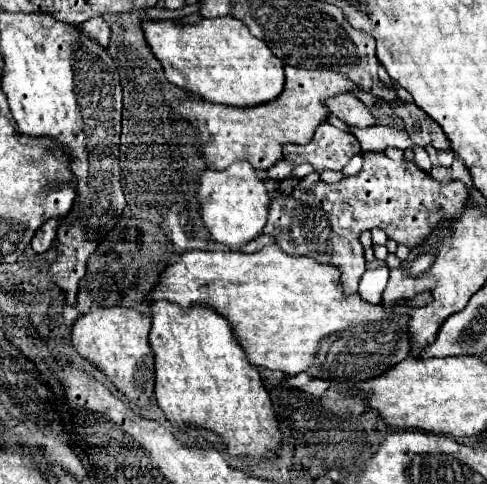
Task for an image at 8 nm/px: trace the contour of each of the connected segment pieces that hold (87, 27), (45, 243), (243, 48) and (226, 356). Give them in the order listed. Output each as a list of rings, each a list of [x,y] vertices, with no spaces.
[[[92,17],[82,23],[82,29],[88,37],[96,39],[100,45],[108,45],[110,41],[110,25],[102,17]]]
[[[56,219],[46,221],[46,223],[36,231],[36,235],[34,235],[32,243],[30,243],[32,249],[34,249],[36,253],[48,251],[50,245],[54,243],[54,239],[56,239],[56,231],[58,231],[58,221],[56,221]]]
[[[232,15],[202,19],[200,23],[194,23],[194,25],[184,25],[176,21],[148,21],[144,23],[144,35],[148,39],[152,53],[162,63],[164,75],[168,77],[168,81],[210,103],[220,103],[230,107],[256,107],[276,99],[284,87],[282,61],[268,49],[264,41],[252,37],[248,27]]]
[[[152,301],[150,347],[154,353],[154,395],[176,429],[186,423],[222,435],[234,457],[262,459],[280,445],[280,431],[270,397],[258,369],[246,359],[230,323],[212,307],[200,303],[182,309],[168,301]]]

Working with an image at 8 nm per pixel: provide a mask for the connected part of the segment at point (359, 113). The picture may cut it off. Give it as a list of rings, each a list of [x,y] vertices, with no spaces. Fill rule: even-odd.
[[[352,93],[336,95],[336,97],[328,99],[328,109],[338,119],[346,121],[350,127],[372,127],[372,125],[376,125],[376,119],[370,113],[370,109]]]

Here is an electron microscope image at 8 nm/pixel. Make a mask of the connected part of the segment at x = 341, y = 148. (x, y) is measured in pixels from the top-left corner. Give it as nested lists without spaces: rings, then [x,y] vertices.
[[[322,123],[308,145],[286,145],[284,155],[294,165],[304,161],[314,165],[314,171],[340,171],[352,155],[360,151],[360,143],[352,133],[340,131],[330,123]]]

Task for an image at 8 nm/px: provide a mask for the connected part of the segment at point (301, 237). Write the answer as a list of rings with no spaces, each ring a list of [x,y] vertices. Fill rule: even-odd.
[[[372,151],[362,153],[362,155],[364,155],[364,169],[352,177],[344,177],[336,185],[318,181],[312,189],[296,187],[292,191],[292,195],[274,197],[270,203],[268,223],[264,227],[264,233],[274,235],[276,243],[280,245],[282,251],[286,251],[290,255],[306,255],[320,263],[332,263],[332,265],[340,267],[342,269],[340,281],[342,281],[342,287],[346,293],[358,291],[358,281],[364,273],[364,249],[358,241],[362,231],[370,231],[370,229],[378,227],[378,229],[386,231],[388,239],[402,243],[406,247],[414,247],[432,231],[432,227],[440,219],[454,219],[460,213],[460,209],[464,207],[466,197],[468,197],[468,189],[462,181],[440,183],[412,161],[406,161],[406,159],[392,161],[384,153],[372,153]],[[346,205],[350,205],[350,227],[340,225],[340,215],[344,213]]]

